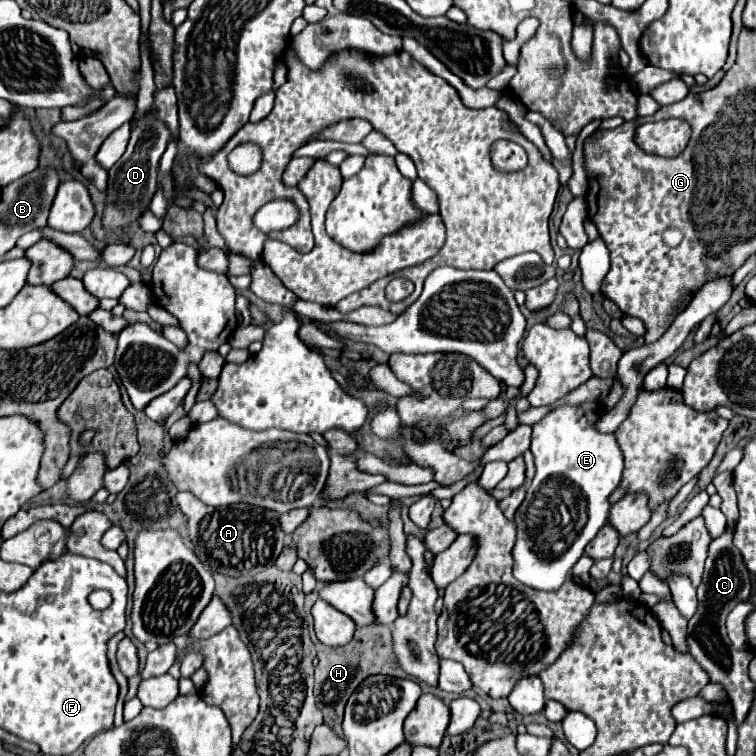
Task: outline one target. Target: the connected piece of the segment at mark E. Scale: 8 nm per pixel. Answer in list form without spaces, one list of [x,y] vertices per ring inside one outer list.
[[[584,402],[578,406],[562,404],[548,412],[538,424],[532,426],[532,446],[536,476],[526,492],[524,502],[516,512],[518,540],[514,546],[514,576],[522,584],[536,590],[556,590],[572,572],[572,566],[584,554],[586,544],[598,534],[598,530],[608,522],[610,494],[618,488],[624,470],[624,456],[614,434],[602,434],[596,430],[596,420],[602,416],[602,404]]]

